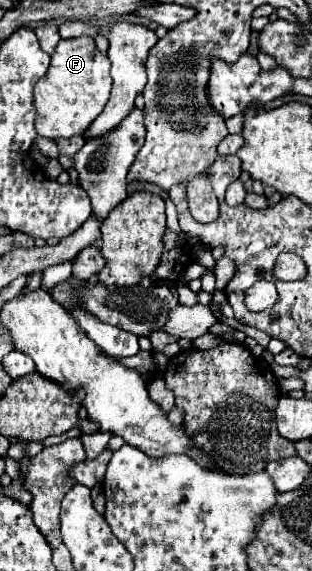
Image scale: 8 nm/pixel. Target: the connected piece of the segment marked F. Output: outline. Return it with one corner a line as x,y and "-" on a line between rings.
93,37
61,39
51,55
51,65
45,77
35,85
33,105
37,109
37,133
47,139
83,135
109,99
109,65
109,57
97,51

